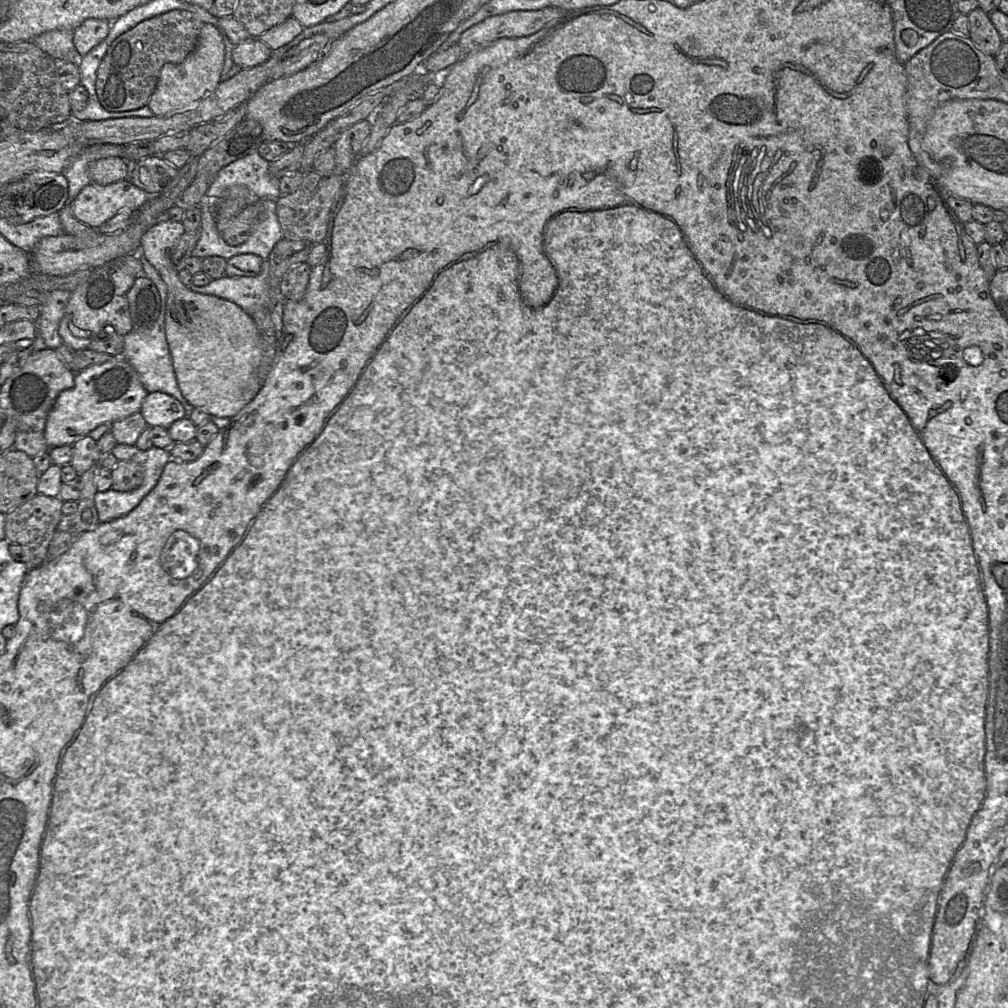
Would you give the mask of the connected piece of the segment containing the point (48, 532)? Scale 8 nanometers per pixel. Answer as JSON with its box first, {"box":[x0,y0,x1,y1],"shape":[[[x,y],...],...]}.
{"box":[5,494,63,568],"shape":[[[36,494],[17,508],[5,514],[5,540],[9,543],[20,544],[26,548],[30,568],[40,566],[45,562],[49,544],[52,540],[57,525],[62,517],[63,501],[58,497],[49,497],[43,494]]]}

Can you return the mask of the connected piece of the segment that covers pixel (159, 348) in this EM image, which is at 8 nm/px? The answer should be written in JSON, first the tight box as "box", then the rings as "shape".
{"box":[121,251,195,416],"shape":[[[139,251],[138,256],[142,264],[144,275],[153,281],[159,291],[161,308],[158,318],[151,329],[148,331],[131,330],[124,336],[124,347],[121,356],[135,369],[140,382],[148,393],[159,391],[173,396],[181,402],[188,416],[195,408],[184,398],[179,389],[165,334],[167,286],[159,272]]]}

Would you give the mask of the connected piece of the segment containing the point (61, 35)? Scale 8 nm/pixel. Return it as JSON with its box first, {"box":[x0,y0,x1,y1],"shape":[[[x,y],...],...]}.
{"box":[31,30,77,62],"shape":[[[50,30],[31,41],[57,62],[68,62],[77,58],[77,52],[73,44],[73,31]]]}

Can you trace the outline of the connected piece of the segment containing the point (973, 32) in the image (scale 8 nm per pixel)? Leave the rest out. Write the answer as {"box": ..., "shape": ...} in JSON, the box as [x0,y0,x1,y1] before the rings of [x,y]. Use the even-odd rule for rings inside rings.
{"box":[967,7,1002,56],"shape":[[[977,7],[967,14],[969,37],[978,49],[994,56],[1002,44],[1001,36],[990,20],[989,14]]]}

